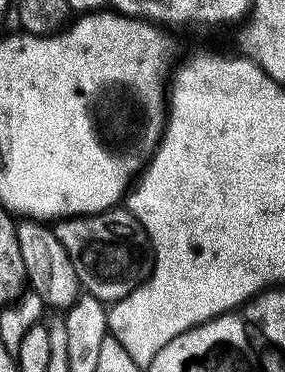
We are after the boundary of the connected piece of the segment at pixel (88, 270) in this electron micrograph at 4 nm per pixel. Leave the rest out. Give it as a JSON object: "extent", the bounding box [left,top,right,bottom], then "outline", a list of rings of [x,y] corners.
{"extent":[53,210,151,305],"outline":[[[112,210],[100,216],[76,216],[62,221],[56,228],[59,229],[54,230],[53,236],[68,251],[86,295],[97,298],[103,305],[121,303],[148,279],[151,239],[130,210]]]}

